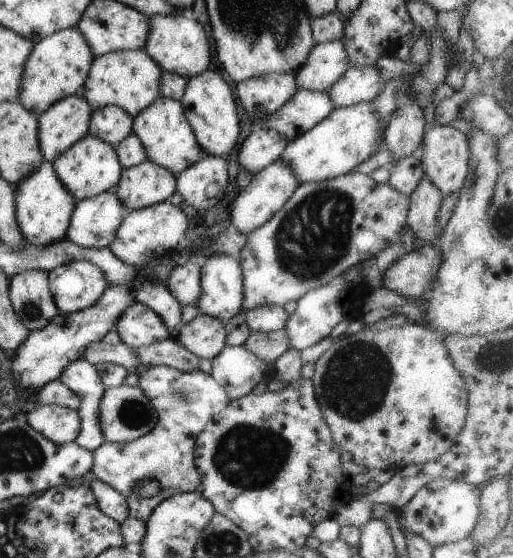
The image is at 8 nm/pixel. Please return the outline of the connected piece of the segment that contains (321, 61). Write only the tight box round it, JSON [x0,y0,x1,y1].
[294,40,349,92]

